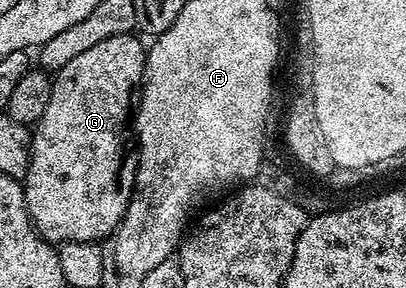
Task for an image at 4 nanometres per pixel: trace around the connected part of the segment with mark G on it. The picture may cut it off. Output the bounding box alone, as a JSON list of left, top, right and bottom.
[22,33,147,245]

